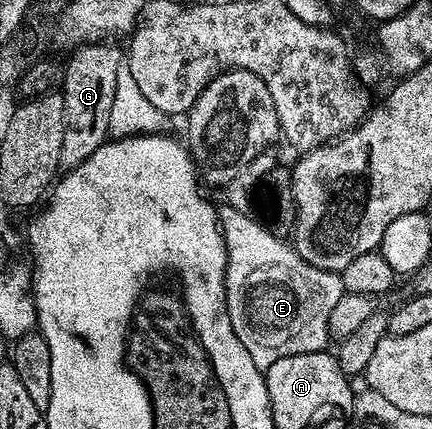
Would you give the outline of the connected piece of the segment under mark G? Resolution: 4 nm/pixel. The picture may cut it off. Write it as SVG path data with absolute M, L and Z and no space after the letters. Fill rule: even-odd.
M109 40L79 45L73 50L70 61L65 62L66 78L60 87L64 99L64 144L60 147L60 166L63 170L75 169L92 151L106 144L110 128L108 115L112 111L112 95L116 91L116 71L123 64L124 53Z

